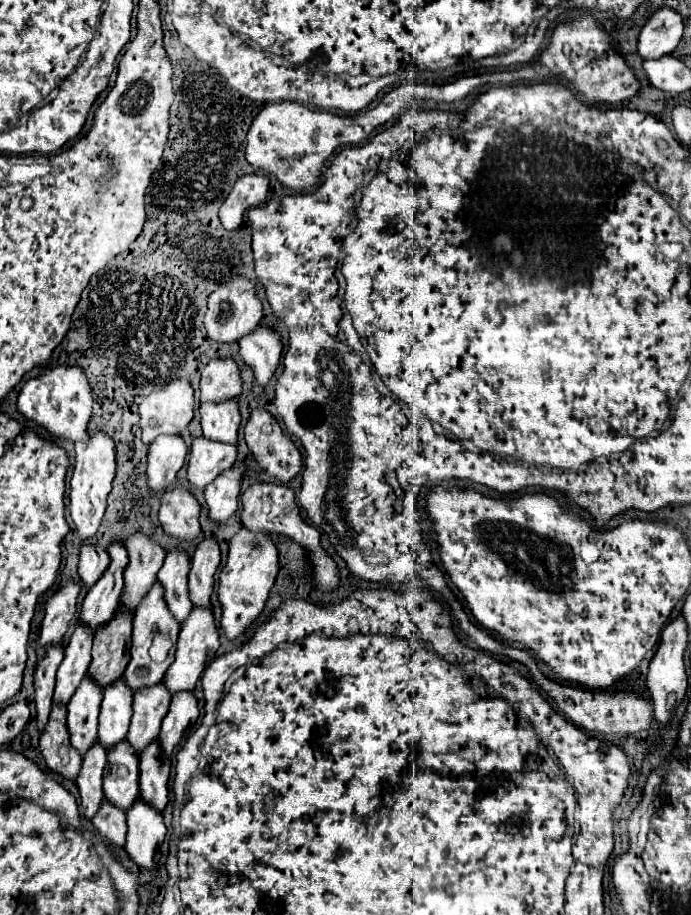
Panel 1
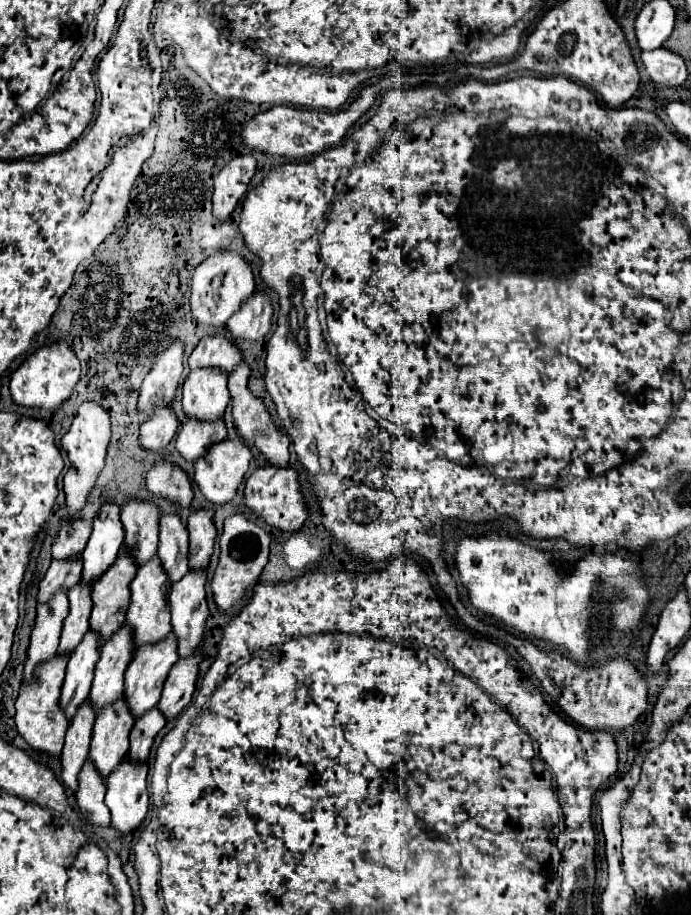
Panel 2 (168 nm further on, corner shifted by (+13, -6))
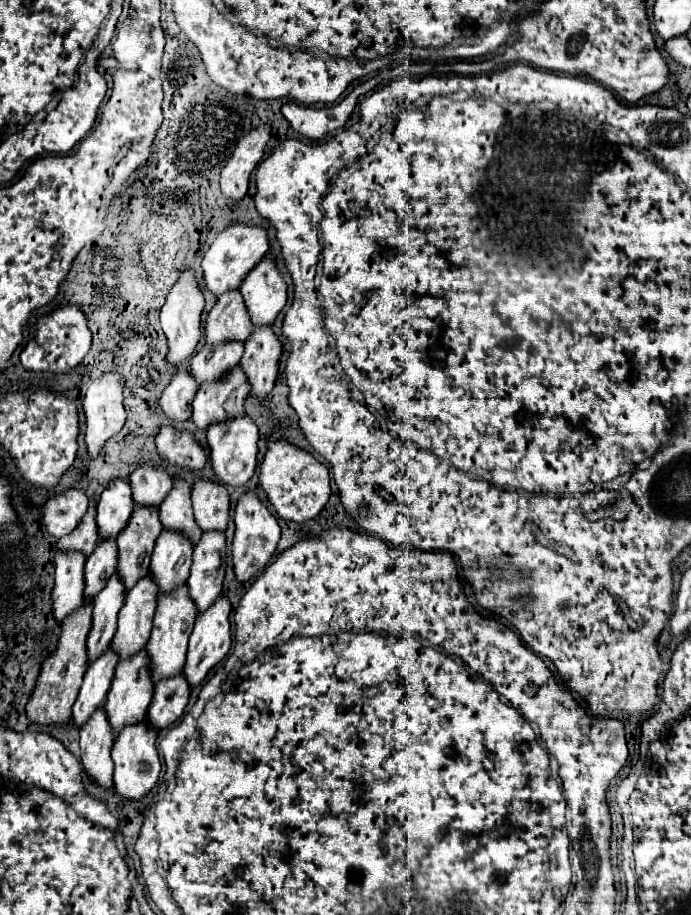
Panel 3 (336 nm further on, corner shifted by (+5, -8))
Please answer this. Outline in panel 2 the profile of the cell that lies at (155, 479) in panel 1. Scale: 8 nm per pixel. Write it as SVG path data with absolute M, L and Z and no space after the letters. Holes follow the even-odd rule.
M162 405L140 425L140 445L150 451L162 451L174 437L178 427L178 417L172 405Z

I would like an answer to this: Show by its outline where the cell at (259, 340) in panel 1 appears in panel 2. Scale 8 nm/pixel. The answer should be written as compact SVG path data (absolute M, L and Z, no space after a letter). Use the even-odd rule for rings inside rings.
M256 291L242 303L242 309L238 309L234 317L230 317L230 321L226 323L226 329L234 339L258 341L270 331L272 313L274 309L272 309L270 293Z

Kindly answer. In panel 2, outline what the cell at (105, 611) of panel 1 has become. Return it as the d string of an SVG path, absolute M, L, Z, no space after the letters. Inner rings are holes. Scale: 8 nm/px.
M104 503L92 519L92 533L82 553L84 581L96 581L118 557L124 543L124 529L120 521L120 505Z

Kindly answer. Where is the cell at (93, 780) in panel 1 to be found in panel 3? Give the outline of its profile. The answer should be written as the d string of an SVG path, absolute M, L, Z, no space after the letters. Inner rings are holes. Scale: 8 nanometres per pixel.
M108 649L98 661L94 661L88 671L84 673L84 683L78 693L78 699L72 707L72 721L74 727L80 729L88 719L94 715L96 709L102 707L106 701L112 677L114 677L114 653Z

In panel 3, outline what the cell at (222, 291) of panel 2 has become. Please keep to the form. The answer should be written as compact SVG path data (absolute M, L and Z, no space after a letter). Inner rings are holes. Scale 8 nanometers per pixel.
M246 223L230 225L226 231L222 231L216 237L212 247L204 255L202 269L204 269L206 289L214 297L220 297L228 291L240 289L246 275L264 259L266 253L268 253L268 237L266 237L266 231L262 227L254 227L254 225L246 225Z

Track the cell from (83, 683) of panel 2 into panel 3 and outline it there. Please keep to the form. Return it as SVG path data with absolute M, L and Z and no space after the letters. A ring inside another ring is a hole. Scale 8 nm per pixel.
M116 573L110 577L110 583L106 583L106 589L98 599L94 599L94 611L92 611L92 629L88 633L86 651L88 651L88 665L94 663L100 655L104 655L110 647L110 639L116 631L116 617L120 607L124 605L124 587L118 583Z

